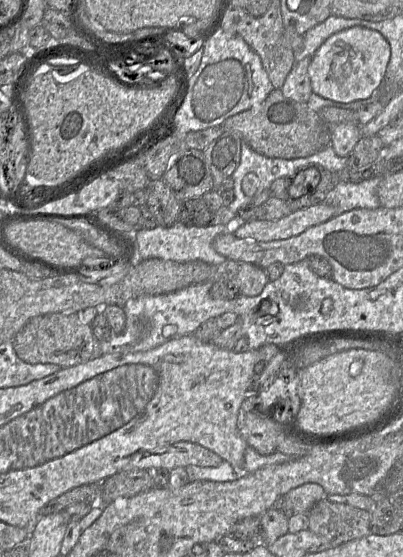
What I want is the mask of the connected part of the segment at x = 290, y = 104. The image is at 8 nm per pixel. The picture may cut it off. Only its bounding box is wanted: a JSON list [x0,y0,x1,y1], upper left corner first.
[223,89,331,158]

